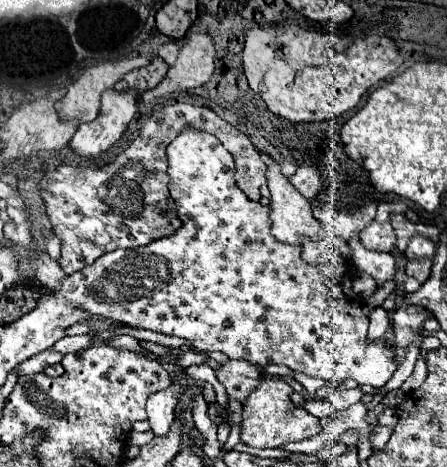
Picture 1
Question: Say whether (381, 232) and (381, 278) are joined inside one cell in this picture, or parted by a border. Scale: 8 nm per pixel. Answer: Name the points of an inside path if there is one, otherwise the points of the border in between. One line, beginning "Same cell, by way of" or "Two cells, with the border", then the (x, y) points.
Two cells, with the border (359, 236), (360, 241), (363, 243), (363, 246), (365, 248), (368, 248), (368, 251), (377, 251), (378, 253), (391, 253), (394, 255)

